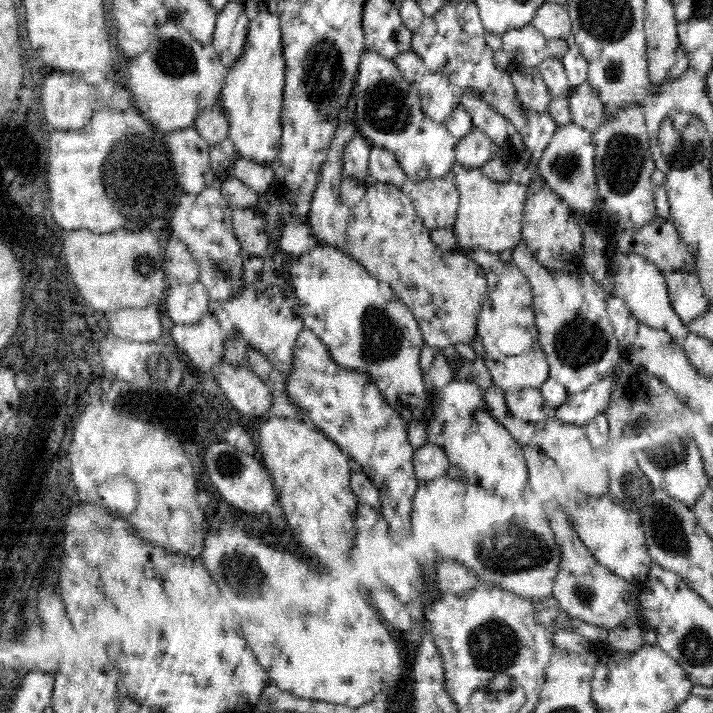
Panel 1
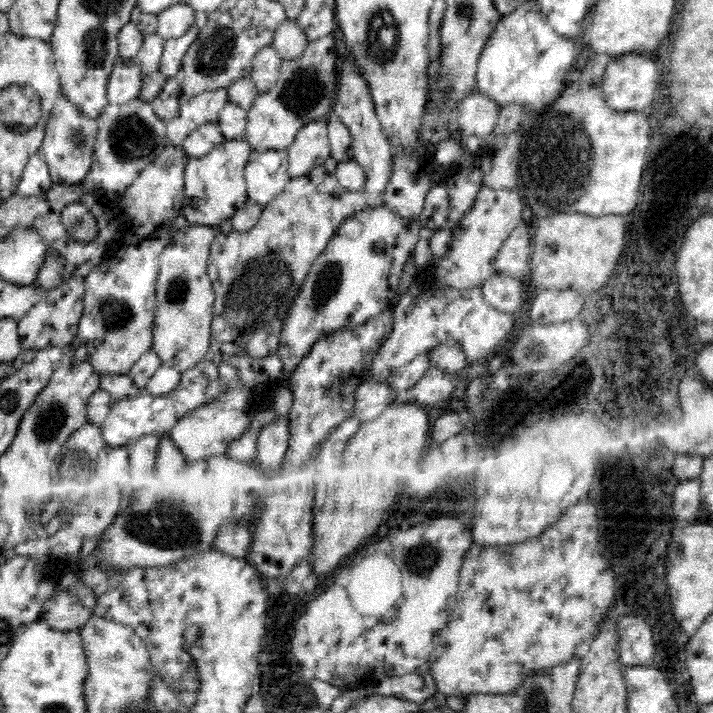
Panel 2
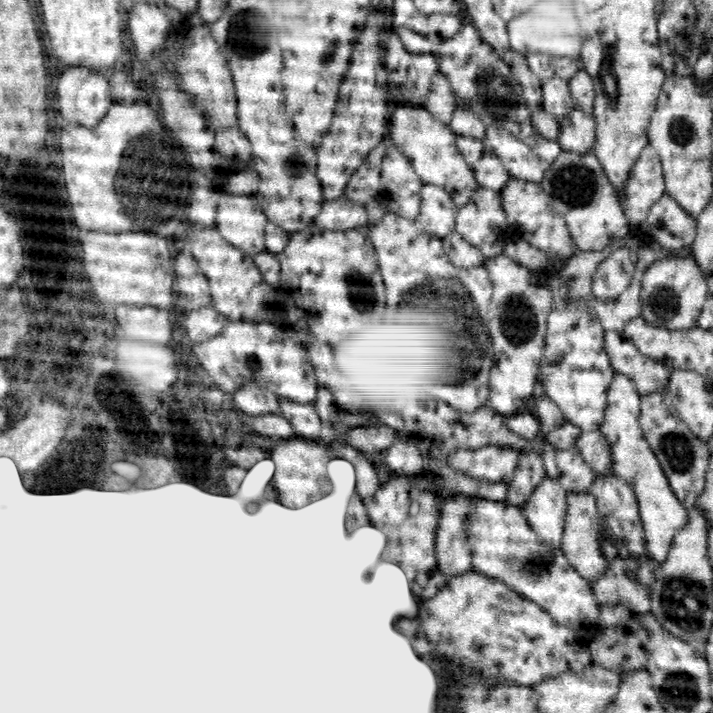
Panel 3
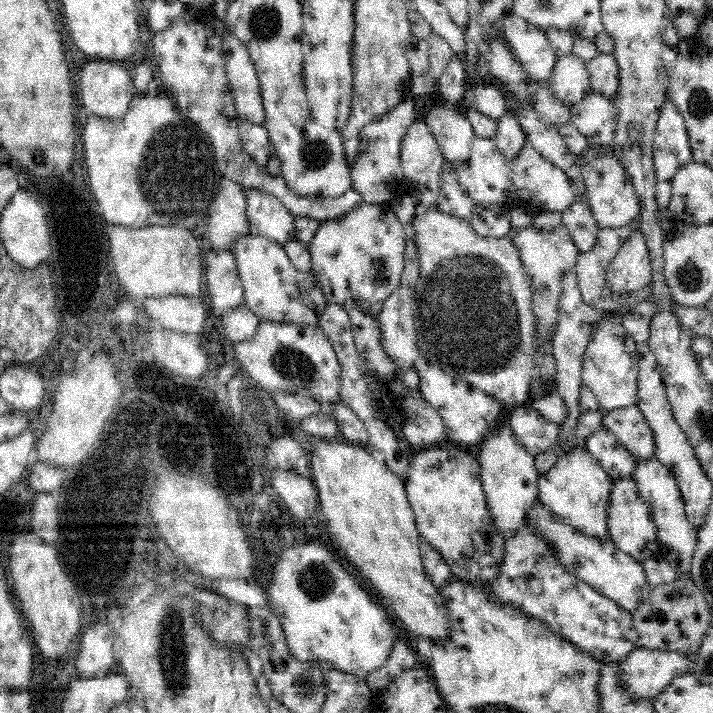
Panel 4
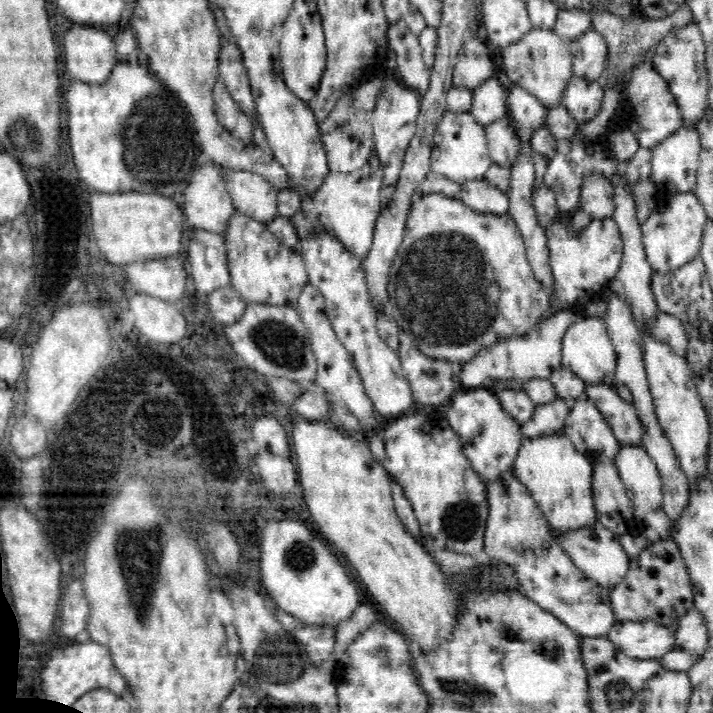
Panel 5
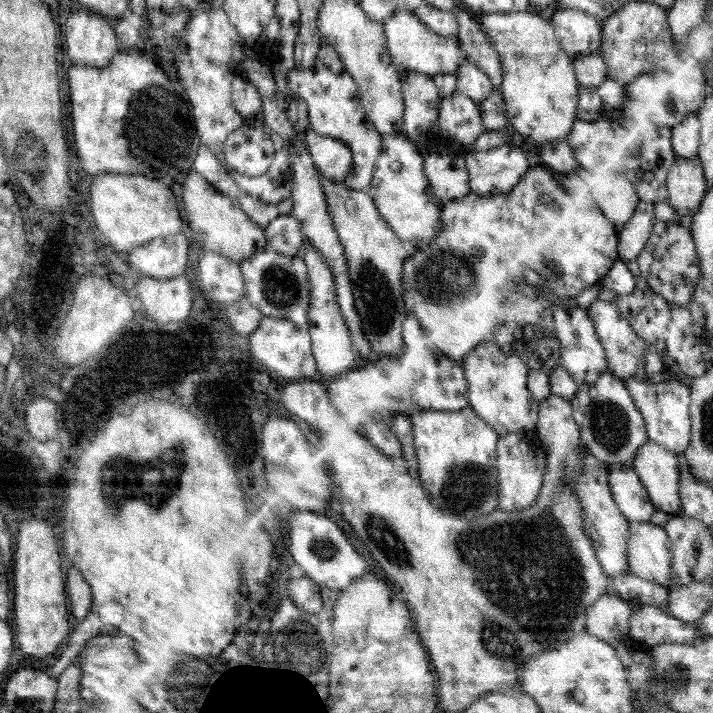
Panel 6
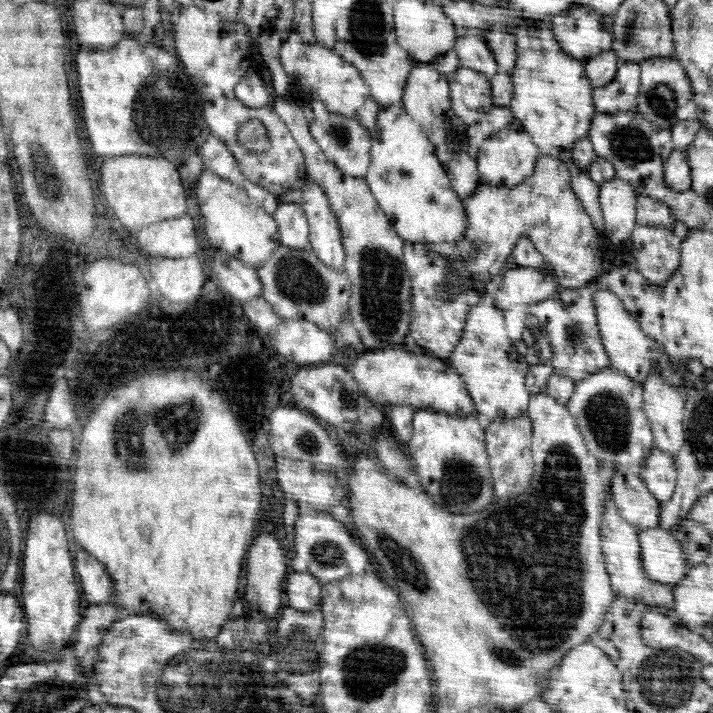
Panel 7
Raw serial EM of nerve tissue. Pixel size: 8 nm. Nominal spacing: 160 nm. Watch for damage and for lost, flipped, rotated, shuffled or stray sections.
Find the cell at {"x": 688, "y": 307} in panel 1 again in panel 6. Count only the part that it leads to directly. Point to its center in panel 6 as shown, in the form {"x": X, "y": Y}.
{"x": 686, "y": 186}

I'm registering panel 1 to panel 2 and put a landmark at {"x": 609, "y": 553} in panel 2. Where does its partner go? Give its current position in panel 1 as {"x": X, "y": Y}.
{"x": 68, "y": 559}

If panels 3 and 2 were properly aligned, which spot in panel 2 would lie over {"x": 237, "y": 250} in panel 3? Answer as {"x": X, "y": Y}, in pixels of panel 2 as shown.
{"x": 465, "y": 218}

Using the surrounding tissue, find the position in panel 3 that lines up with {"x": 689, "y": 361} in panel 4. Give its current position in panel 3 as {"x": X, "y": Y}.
{"x": 659, "y": 381}

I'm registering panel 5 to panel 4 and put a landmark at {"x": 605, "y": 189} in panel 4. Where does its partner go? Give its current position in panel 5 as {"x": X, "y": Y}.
{"x": 583, "y": 172}

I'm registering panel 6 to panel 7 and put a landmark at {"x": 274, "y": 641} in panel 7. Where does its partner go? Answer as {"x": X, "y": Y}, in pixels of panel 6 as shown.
{"x": 279, "y": 635}

